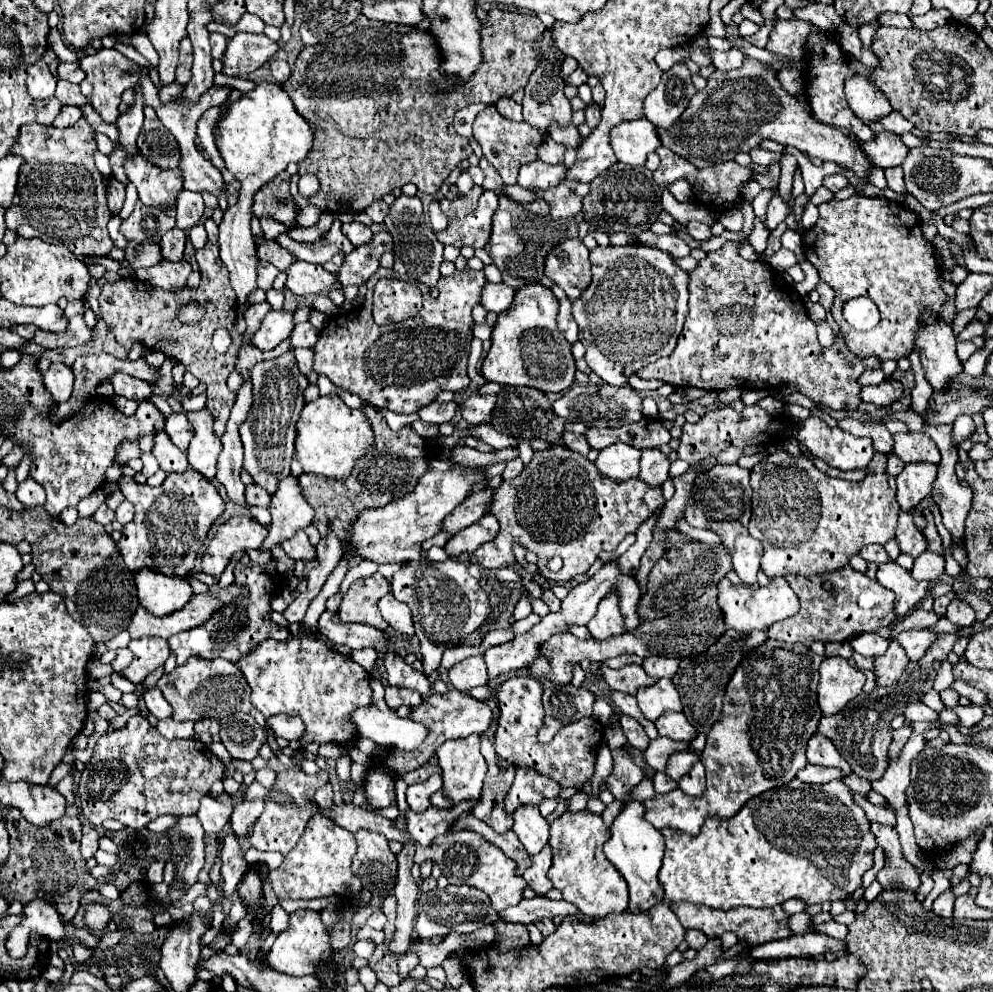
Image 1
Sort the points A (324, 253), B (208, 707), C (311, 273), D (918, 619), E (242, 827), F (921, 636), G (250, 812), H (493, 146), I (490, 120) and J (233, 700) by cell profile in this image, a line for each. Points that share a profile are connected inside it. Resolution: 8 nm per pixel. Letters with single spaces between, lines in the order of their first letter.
A
B J
C
D
E G
F
H I

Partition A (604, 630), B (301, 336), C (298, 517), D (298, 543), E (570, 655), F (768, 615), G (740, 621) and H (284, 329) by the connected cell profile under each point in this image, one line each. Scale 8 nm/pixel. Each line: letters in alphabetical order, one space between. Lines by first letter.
A
B
C
D
E
F G
H

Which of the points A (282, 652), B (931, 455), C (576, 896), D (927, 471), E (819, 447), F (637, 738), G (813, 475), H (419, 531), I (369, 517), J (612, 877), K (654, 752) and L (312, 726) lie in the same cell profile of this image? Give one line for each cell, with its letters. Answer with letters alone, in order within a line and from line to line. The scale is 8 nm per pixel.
A L
B
C J
D
E
F
G
H I
K

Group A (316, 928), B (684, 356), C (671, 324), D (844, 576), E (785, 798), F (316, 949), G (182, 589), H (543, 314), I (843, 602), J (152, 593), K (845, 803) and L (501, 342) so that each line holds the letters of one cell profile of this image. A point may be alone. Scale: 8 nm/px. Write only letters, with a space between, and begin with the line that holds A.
A F
B
C
D I
E K
G J
H L

